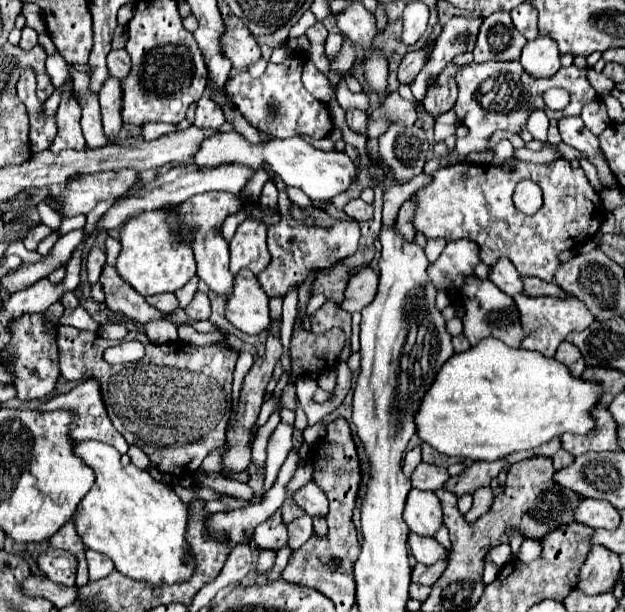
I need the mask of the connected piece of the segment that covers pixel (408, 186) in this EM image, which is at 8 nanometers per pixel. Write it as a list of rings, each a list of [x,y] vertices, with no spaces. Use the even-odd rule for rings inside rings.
[[[425,173],[412,179],[404,185],[392,185],[383,192],[382,226],[391,227],[397,219],[402,204],[418,189],[432,182],[432,177]]]

